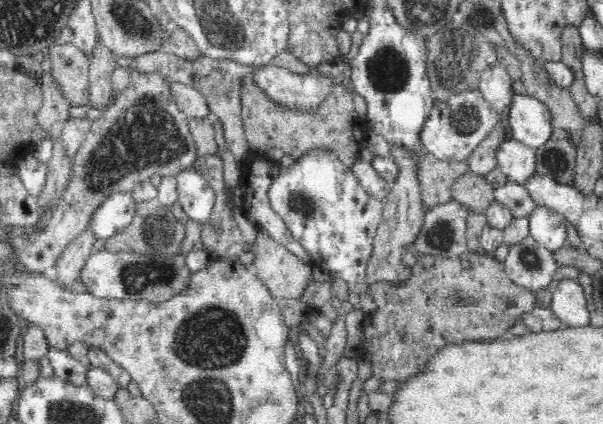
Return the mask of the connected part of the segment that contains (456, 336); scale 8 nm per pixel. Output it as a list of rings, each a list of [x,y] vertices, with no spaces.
[[[482,251],[466,252],[458,258],[420,256],[420,260],[410,269],[408,278],[398,282],[381,281],[368,288],[368,293],[374,296],[376,308],[382,309],[382,314],[388,314],[388,318],[374,317],[374,324],[380,326],[372,328],[368,325],[369,319],[362,323],[363,357],[370,359],[372,376],[376,378],[407,382],[414,376],[424,374],[430,362],[446,346],[496,338],[512,328],[522,310],[534,306],[535,294],[510,279],[503,263],[494,255]]]

